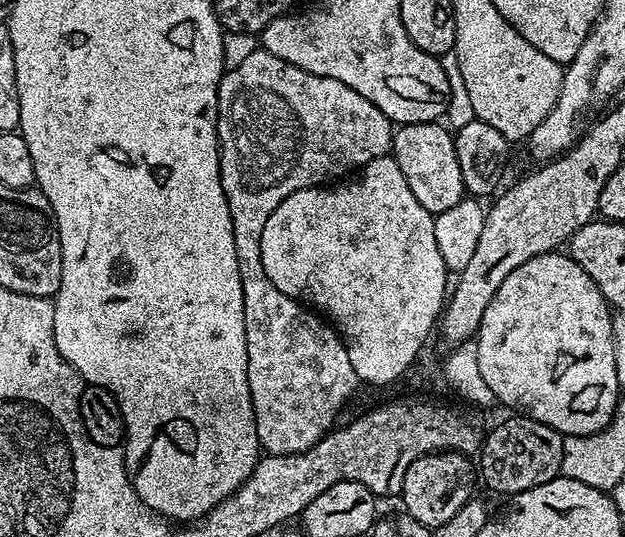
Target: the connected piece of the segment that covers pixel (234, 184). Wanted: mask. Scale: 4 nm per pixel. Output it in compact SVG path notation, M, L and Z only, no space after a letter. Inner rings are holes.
M256 47L253 55L249 55L249 59L244 59L237 67L226 70L219 80L219 174L221 187L225 191L225 199L229 203L229 215L233 219L233 239L237 247L237 259L245 295L245 343L249 355L249 391L253 403L253 415L257 423L257 439L264 454L273 457L293 455L316 445L325 434L336 428L338 421L335 420L338 419L343 404L354 395L355 388L360 388L361 382L353 371L353 363L349 363L349 355L342 336L318 312L312 311L306 304L300 303L289 295L277 291L277 287L269 283L269 275L265 275L265 267L261 267L261 231L265 231L265 223L269 220L269 215L273 215L273 211L277 211L280 203L289 199L289 195L293 195L293 191L326 186L336 179L343 179L354 174L364 165L373 163L373 159L388 156L391 151L392 132L392 121L381 111L377 111L377 107L373 107L373 103L369 103L365 95L357 95L353 87L345 87L345 83L337 83L337 79L301 71L301 67L285 59L277 59L277 55L269 55L269 51L262 47Z

